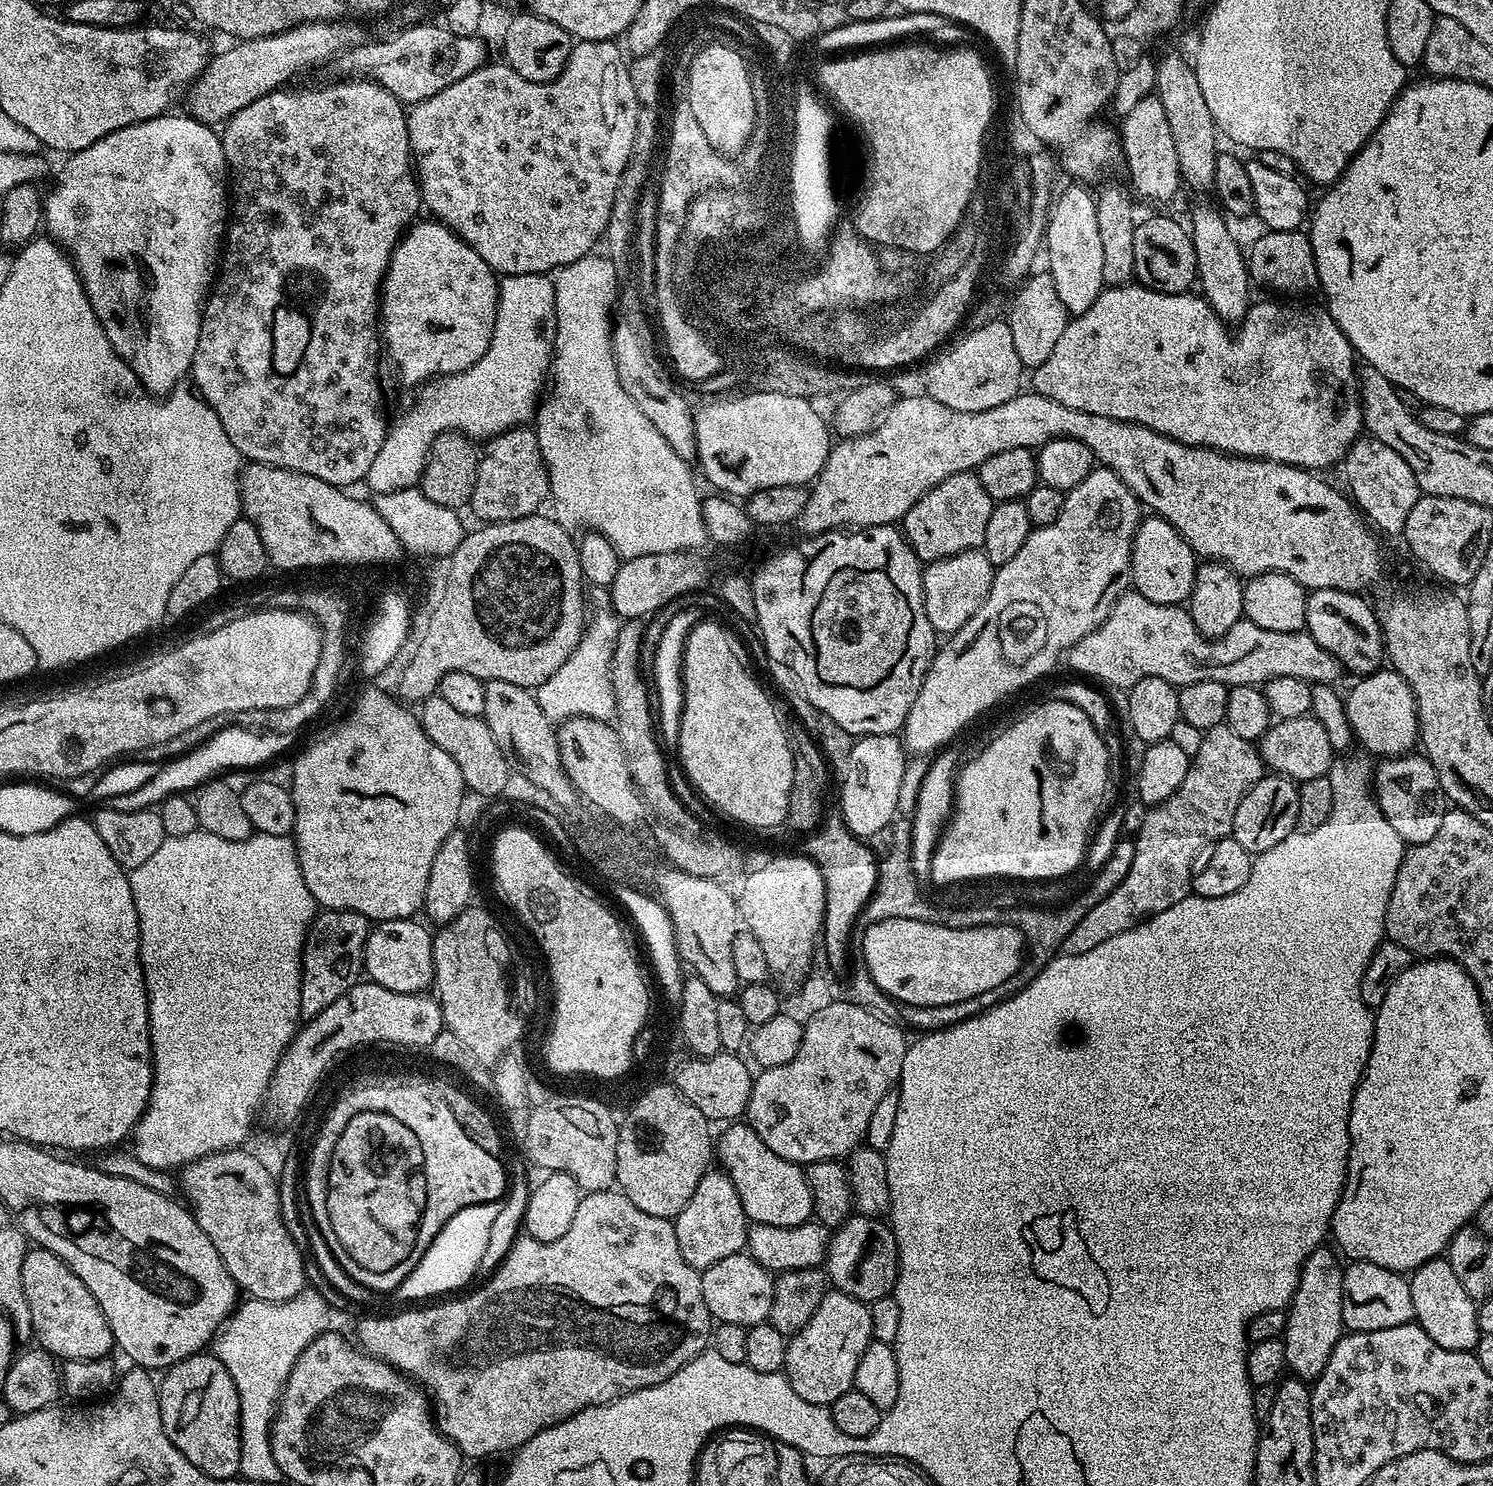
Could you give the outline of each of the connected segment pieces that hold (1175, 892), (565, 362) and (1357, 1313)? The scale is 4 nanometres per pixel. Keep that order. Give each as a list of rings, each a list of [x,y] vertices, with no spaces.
[[[1225,723],[1209,728],[1199,739],[1200,745],[1197,746],[1196,752],[1194,748],[1191,753],[1186,778],[1182,778],[1182,786],[1178,786],[1178,790],[1174,790],[1174,794],[1170,794],[1166,802],[1147,809],[1145,821],[1134,835],[1136,849],[1130,872],[1123,878],[1122,884],[1098,902],[1067,935],[1062,947],[1063,955],[1086,954],[1086,950],[1094,950],[1094,946],[1106,942],[1106,938],[1114,938],[1114,934],[1122,934],[1144,920],[1149,920],[1154,914],[1170,910],[1174,902],[1182,902],[1182,898],[1192,892],[1194,869],[1201,853],[1216,841],[1231,837],[1238,802],[1242,802],[1245,794],[1266,774],[1264,760],[1261,759],[1259,749],[1253,741],[1238,738],[1238,734],[1234,734],[1234,730],[1230,730],[1230,726]]]
[[[589,254],[578,258],[578,262],[567,264],[565,268],[559,269],[554,276],[554,302],[556,303],[556,347],[552,350],[552,366],[550,369],[550,388],[552,384],[552,393],[548,397],[543,397],[542,403],[537,407],[534,417],[534,431],[538,438],[538,446],[540,453],[544,459],[544,465],[548,468],[548,486],[550,489],[550,508],[554,513],[556,523],[561,524],[569,530],[577,530],[576,528],[588,528],[595,535],[602,536],[610,542],[610,546],[614,546],[614,550],[624,560],[632,558],[642,558],[652,554],[670,554],[671,552],[687,552],[695,553],[696,548],[700,548],[703,544],[709,543],[706,534],[706,526],[702,522],[702,506],[700,505],[701,493],[696,493],[696,480],[692,477],[689,463],[678,454],[674,454],[674,450],[670,446],[670,442],[666,442],[666,438],[662,438],[662,434],[658,434],[658,430],[654,430],[654,422],[646,422],[646,417],[642,415],[642,410],[638,410],[638,406],[634,406],[634,398],[630,398],[630,394],[626,394],[626,390],[622,390],[622,382],[618,382],[618,370],[614,362],[614,354],[612,353],[612,329],[613,325],[608,324],[608,315],[613,315],[614,305],[618,299],[618,285],[612,281],[614,272],[609,267],[610,260],[607,255]]]
[[[1365,1260],[1351,1261],[1344,1268],[1344,1277],[1342,1278],[1342,1318],[1348,1332],[1390,1330],[1390,1326],[1413,1323],[1414,1302],[1410,1298],[1408,1280],[1399,1272],[1386,1270],[1382,1266],[1374,1266],[1374,1262],[1366,1262]]]

